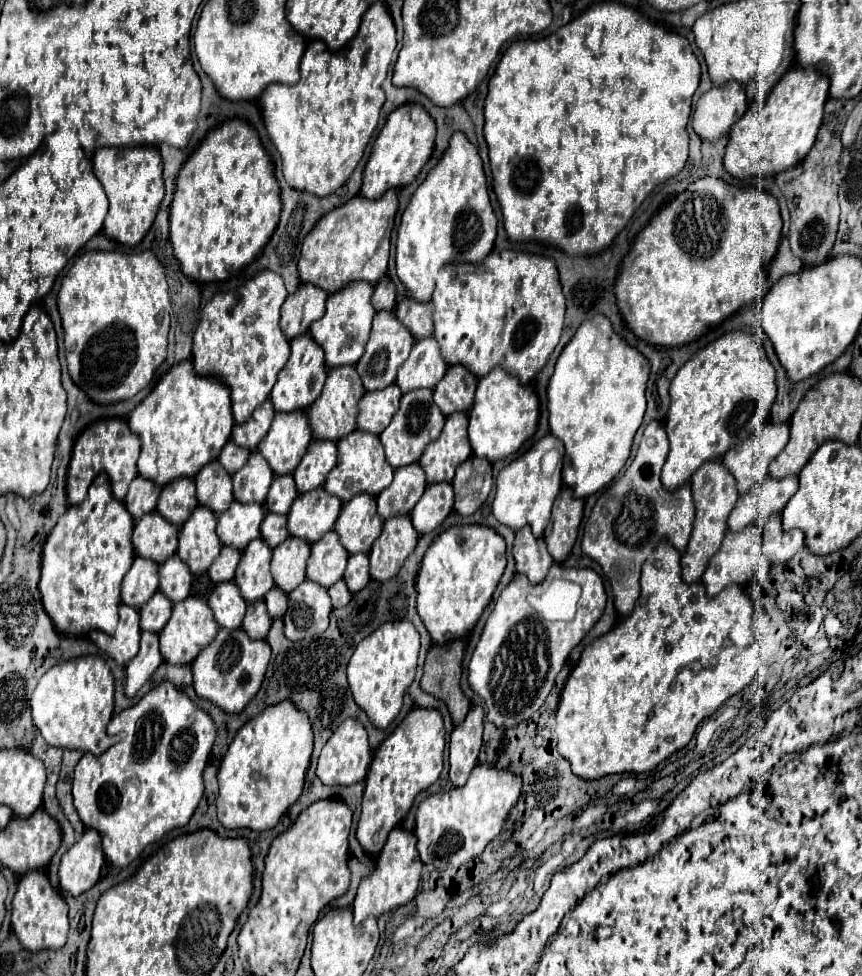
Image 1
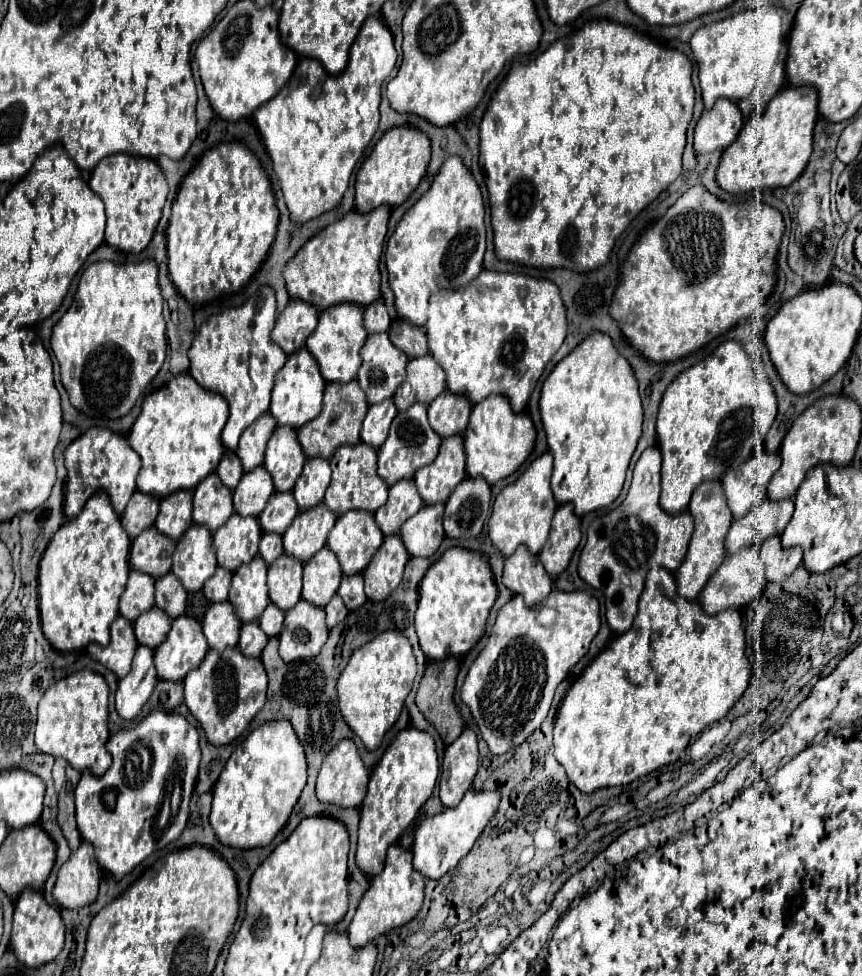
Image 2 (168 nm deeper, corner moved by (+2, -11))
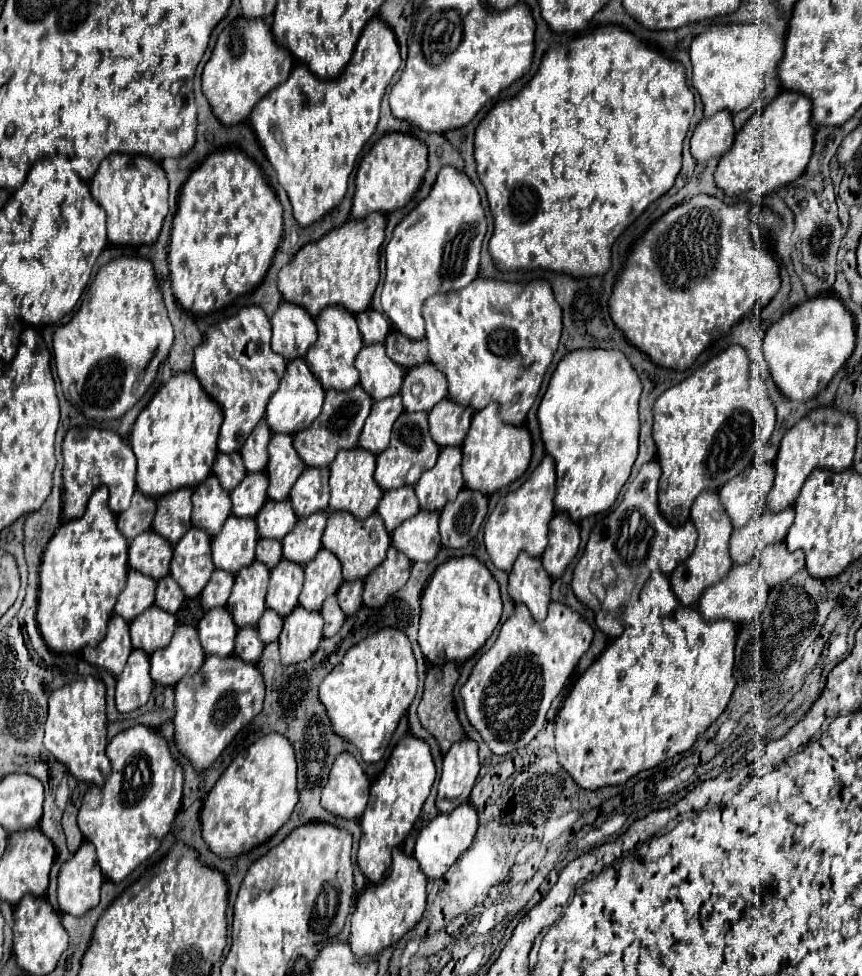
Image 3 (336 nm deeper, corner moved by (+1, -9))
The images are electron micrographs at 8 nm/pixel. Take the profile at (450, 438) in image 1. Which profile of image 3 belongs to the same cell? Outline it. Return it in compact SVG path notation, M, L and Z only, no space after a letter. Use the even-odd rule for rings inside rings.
M445 447L439 453L435 467L425 471L415 485L419 507L427 511L441 511L445 503L453 501L463 489L461 449Z

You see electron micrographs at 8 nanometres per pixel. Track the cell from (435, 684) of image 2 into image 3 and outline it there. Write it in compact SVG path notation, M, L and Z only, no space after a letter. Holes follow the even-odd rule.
M445 663L443 667L429 669L427 679L425 679L423 699L419 703L419 721L437 739L441 753L447 753L453 743L465 739L463 727L461 727L457 713L455 713L455 707L453 707L453 687L455 687L457 679L459 679L459 667L455 663Z

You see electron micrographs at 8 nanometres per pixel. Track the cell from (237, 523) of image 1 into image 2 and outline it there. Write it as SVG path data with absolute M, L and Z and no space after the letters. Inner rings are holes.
M234 513L220 529L214 531L214 547L218 555L218 565L236 571L242 563L250 563L250 559L258 553L262 529L258 527L256 517L242 517Z

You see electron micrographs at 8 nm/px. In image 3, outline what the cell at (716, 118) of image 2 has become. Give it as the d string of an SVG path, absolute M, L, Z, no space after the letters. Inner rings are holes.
M719 111L711 119L703 119L693 137L691 137L691 155L695 161L709 161L711 157L725 155L735 137L735 127L731 121L731 113Z

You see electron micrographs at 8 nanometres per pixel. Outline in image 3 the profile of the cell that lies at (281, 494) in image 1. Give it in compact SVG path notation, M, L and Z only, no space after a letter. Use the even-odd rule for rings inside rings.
M269 499L267 505L263 505L263 509L259 511L255 521L257 521L257 529L259 529L261 539L283 541L283 537L295 527L297 515L293 513L293 507L287 499L285 501Z

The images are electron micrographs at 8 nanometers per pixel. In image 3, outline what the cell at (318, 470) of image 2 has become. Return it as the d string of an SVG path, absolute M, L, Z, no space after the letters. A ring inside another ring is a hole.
M307 467L293 485L289 501L297 517L309 517L315 511L327 511L329 497L329 469Z

